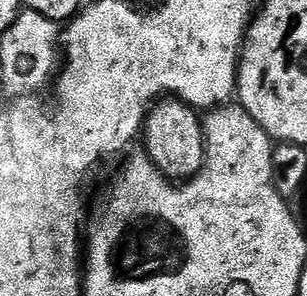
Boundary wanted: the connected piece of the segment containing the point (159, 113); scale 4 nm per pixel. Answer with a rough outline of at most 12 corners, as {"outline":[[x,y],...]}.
{"outline":[[182,99],[145,116],[144,154],[168,179],[205,164],[205,128]]}

